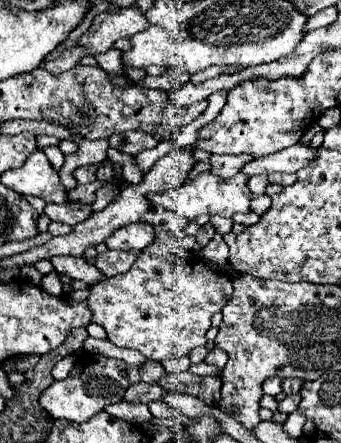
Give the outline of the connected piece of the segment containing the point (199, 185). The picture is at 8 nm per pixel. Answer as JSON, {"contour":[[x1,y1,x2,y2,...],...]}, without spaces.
{"contour":[[203,172,191,182,185,182,169,192,151,194,149,198,157,206,163,206,165,210,179,212,187,220,195,220,201,214,219,214,219,216,231,218,235,212,243,212,243,214,251,212,251,190,249,190,247,182,249,182,249,176,243,172,239,172,233,178,219,178,219,176,213,176,211,172]]}

